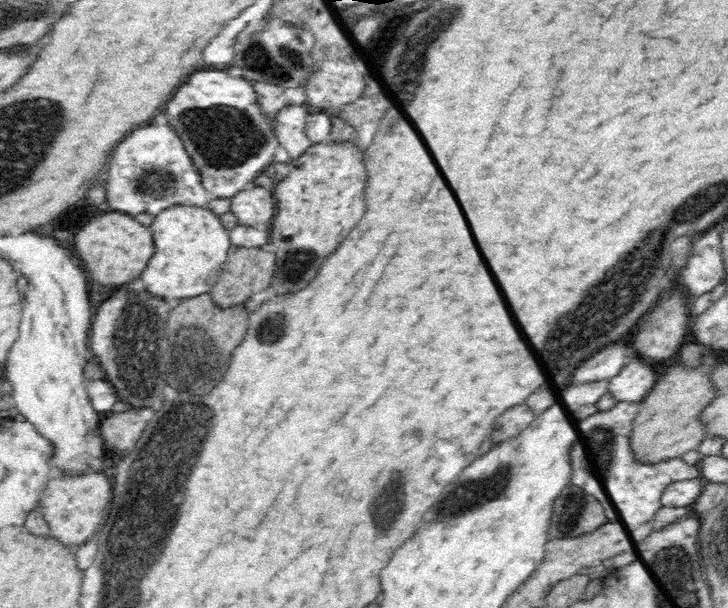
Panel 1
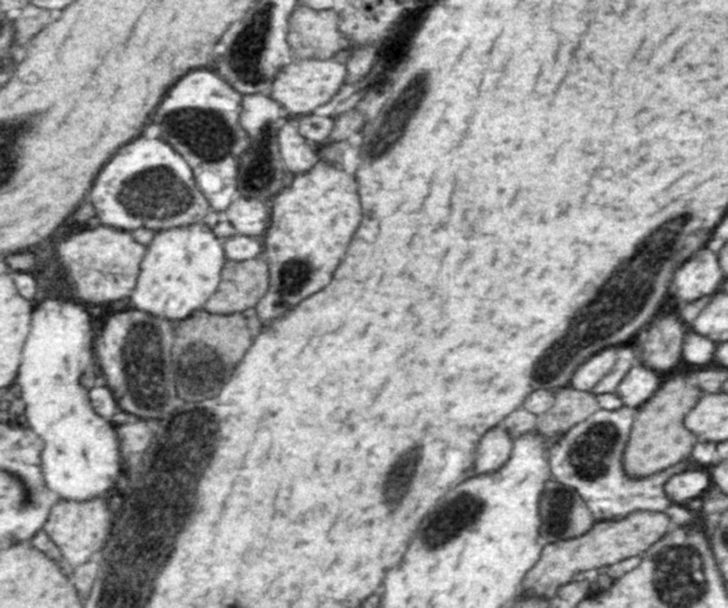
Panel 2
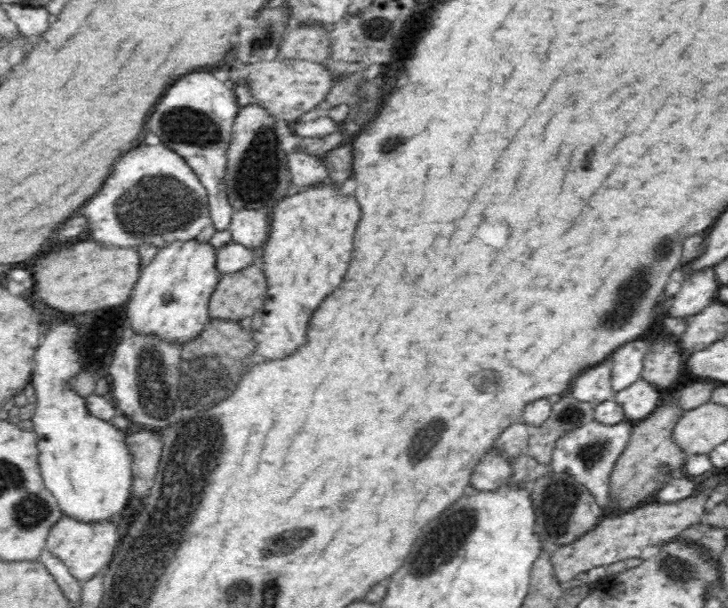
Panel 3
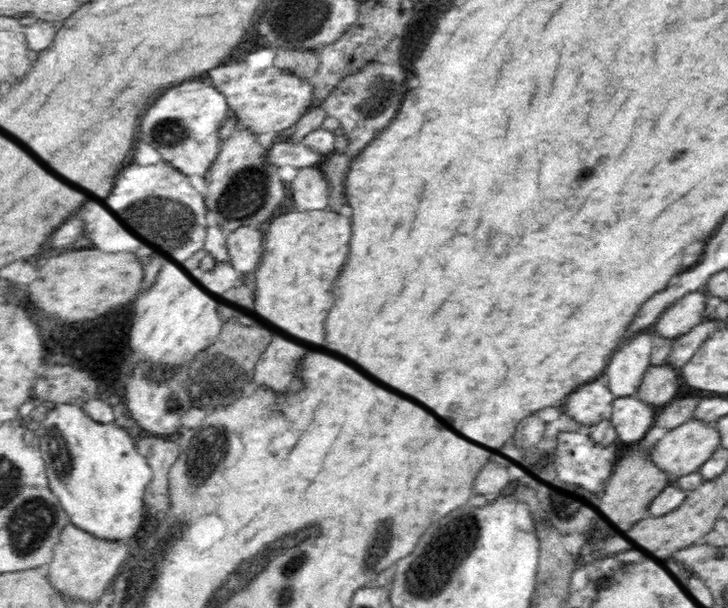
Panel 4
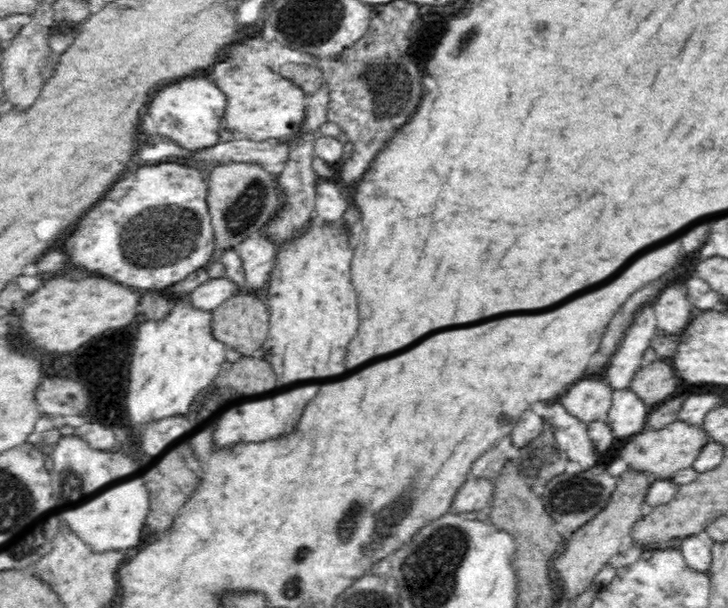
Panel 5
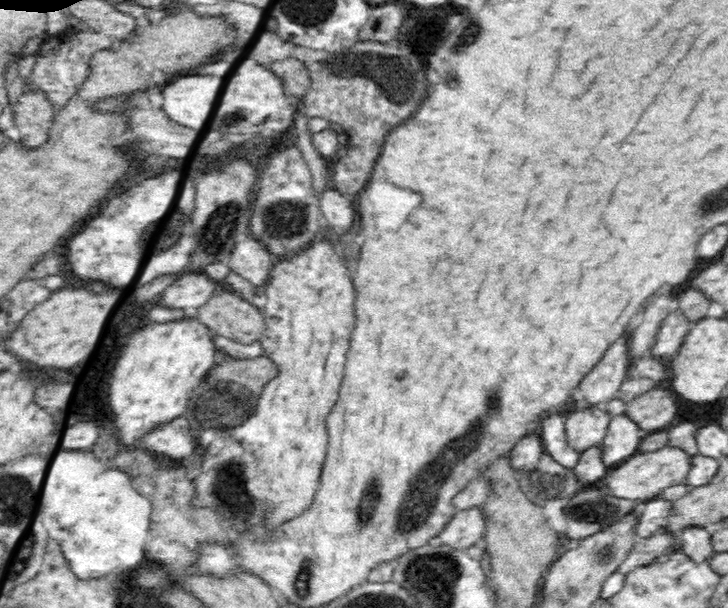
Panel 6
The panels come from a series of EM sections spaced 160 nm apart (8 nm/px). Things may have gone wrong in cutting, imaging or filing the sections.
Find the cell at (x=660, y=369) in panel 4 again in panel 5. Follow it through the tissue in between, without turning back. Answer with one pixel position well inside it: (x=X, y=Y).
(x=655, y=383)

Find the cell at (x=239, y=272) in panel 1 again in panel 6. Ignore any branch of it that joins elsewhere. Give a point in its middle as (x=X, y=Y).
(x=226, y=314)

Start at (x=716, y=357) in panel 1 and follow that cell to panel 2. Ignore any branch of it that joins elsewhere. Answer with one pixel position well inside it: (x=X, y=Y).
(x=659, y=437)

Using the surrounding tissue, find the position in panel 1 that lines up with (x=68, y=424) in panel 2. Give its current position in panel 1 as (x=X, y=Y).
(x=68, y=422)

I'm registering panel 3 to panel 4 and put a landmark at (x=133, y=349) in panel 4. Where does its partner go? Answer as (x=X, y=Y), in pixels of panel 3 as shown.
(x=129, y=355)

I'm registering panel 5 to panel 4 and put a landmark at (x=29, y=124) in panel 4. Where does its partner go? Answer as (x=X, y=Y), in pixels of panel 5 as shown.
(x=39, y=117)

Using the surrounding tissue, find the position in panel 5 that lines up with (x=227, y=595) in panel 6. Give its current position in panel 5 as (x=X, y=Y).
(x=233, y=586)

